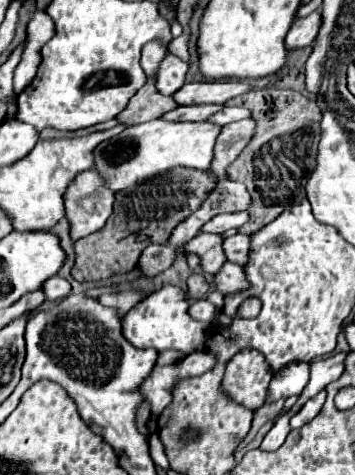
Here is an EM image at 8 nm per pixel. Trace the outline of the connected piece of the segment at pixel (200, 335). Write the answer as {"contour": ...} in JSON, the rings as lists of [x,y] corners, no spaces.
{"contour":[[[166,285],[160,289],[160,293],[150,295],[148,301],[138,303],[130,313],[126,313],[122,317],[122,327],[124,327],[126,339],[134,347],[140,347],[140,349],[146,349],[146,347],[152,347],[158,351],[178,349],[184,353],[200,351],[206,345],[206,335],[208,335],[212,323],[202,323],[202,321],[192,319],[188,309],[190,309],[190,301],[186,297],[186,291],[182,291],[180,287]]]}

